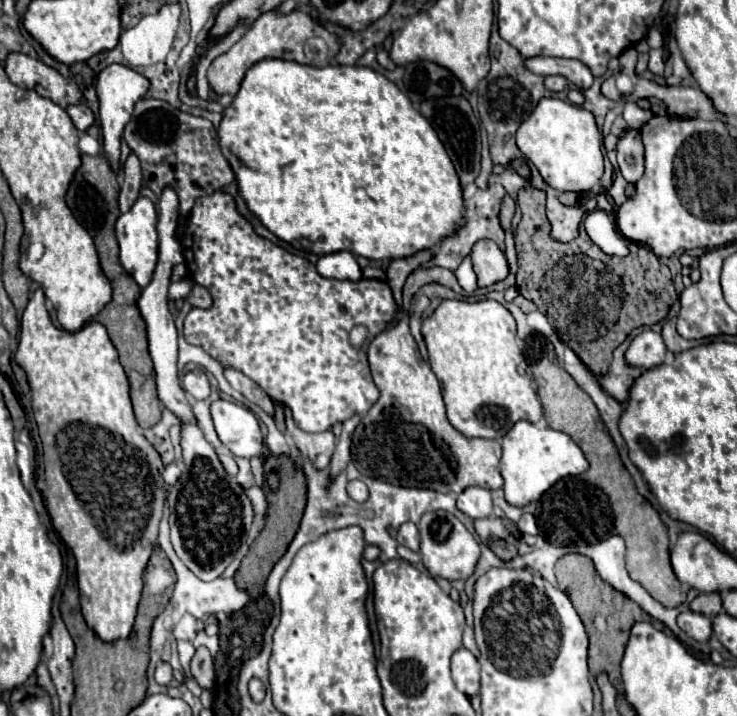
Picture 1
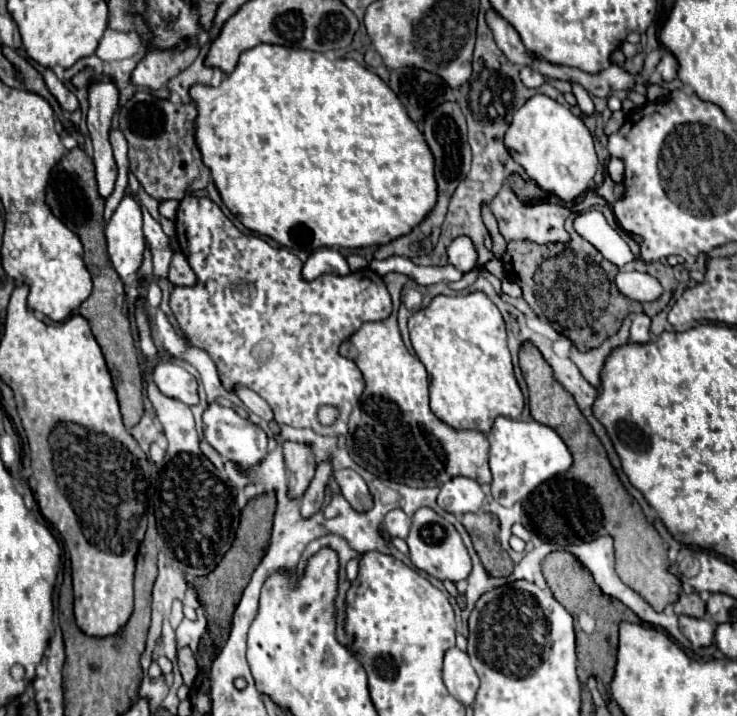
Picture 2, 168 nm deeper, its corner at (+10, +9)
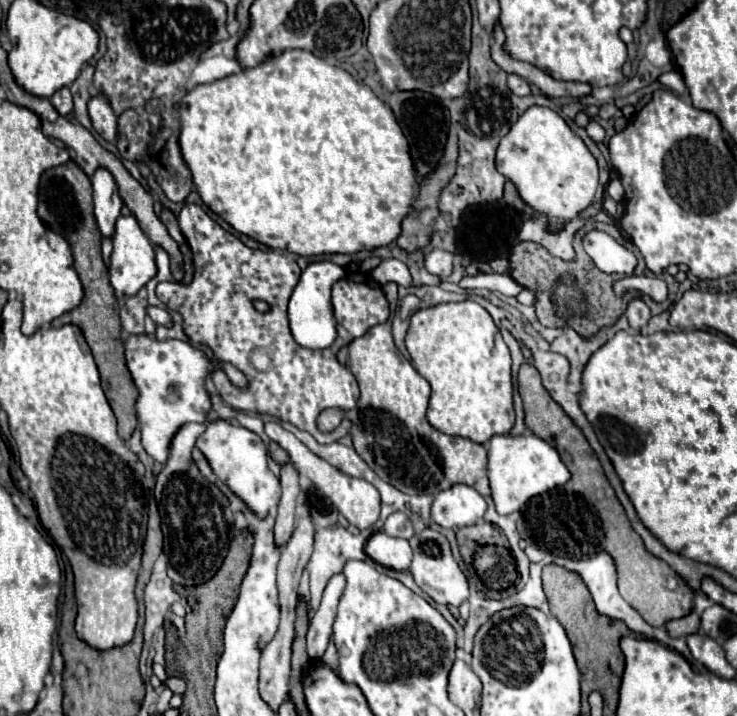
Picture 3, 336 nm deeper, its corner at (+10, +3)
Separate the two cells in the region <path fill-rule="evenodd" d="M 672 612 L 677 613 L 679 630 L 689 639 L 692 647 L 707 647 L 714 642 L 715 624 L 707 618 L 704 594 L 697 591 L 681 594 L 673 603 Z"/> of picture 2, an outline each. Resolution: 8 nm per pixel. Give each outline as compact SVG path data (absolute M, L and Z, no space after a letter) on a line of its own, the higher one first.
M691 592L681 594L673 603L672 612L677 615L694 616L695 618L707 617L705 596L702 593Z
M678 615L679 630L689 639L692 647L707 647L714 642L715 624L709 618Z

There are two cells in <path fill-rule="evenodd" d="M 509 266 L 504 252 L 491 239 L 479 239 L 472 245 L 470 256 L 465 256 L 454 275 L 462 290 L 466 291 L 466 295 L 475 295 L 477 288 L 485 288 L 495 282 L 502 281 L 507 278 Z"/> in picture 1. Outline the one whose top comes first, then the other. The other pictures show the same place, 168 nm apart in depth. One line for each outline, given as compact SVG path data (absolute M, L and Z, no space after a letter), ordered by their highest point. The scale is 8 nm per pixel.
M479 239L470 251L478 288L485 288L507 278L509 266L504 252L491 239Z
M465 256L461 265L455 270L454 275L460 288L466 291L467 296L470 296L470 293L472 296L475 295L478 288L477 276L475 275L475 271L473 271L470 256Z

